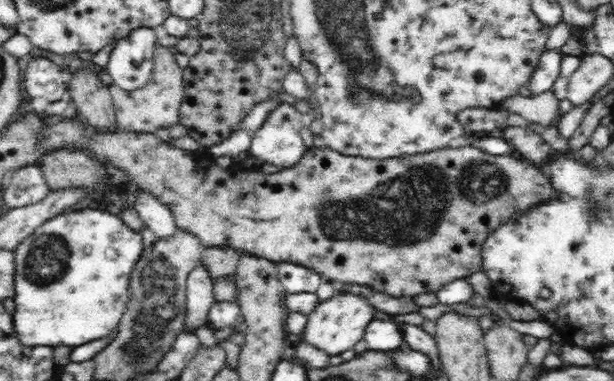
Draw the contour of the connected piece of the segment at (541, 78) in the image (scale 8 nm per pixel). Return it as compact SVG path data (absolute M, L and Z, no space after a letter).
M555 49L542 54L537 72L532 74L527 85L531 96L538 96L541 92L551 90L560 76L563 58L562 52Z

